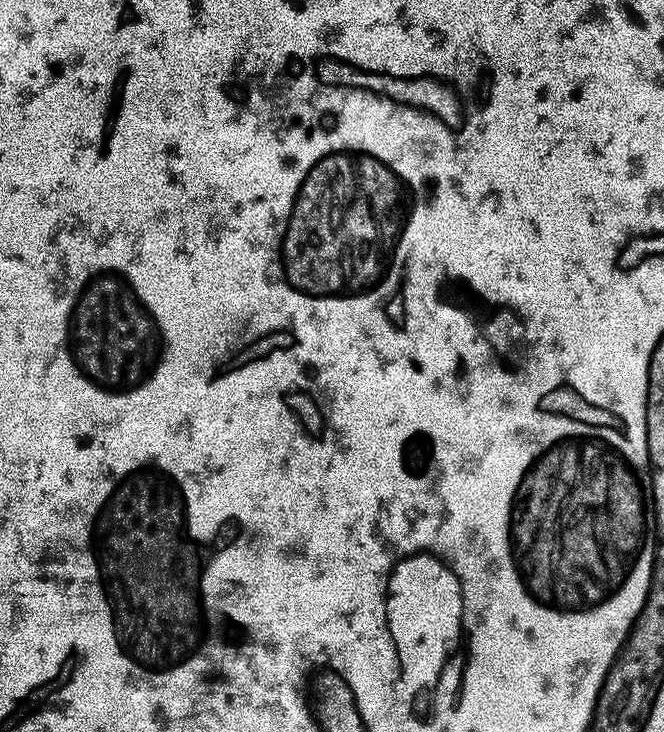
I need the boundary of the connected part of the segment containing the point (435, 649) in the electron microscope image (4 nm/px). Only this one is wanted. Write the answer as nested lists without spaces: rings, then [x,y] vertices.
[[[407,556],[394,566],[388,579],[388,629],[398,654],[400,680],[409,693],[427,693],[436,687],[448,659],[462,640],[462,586],[439,556]]]

